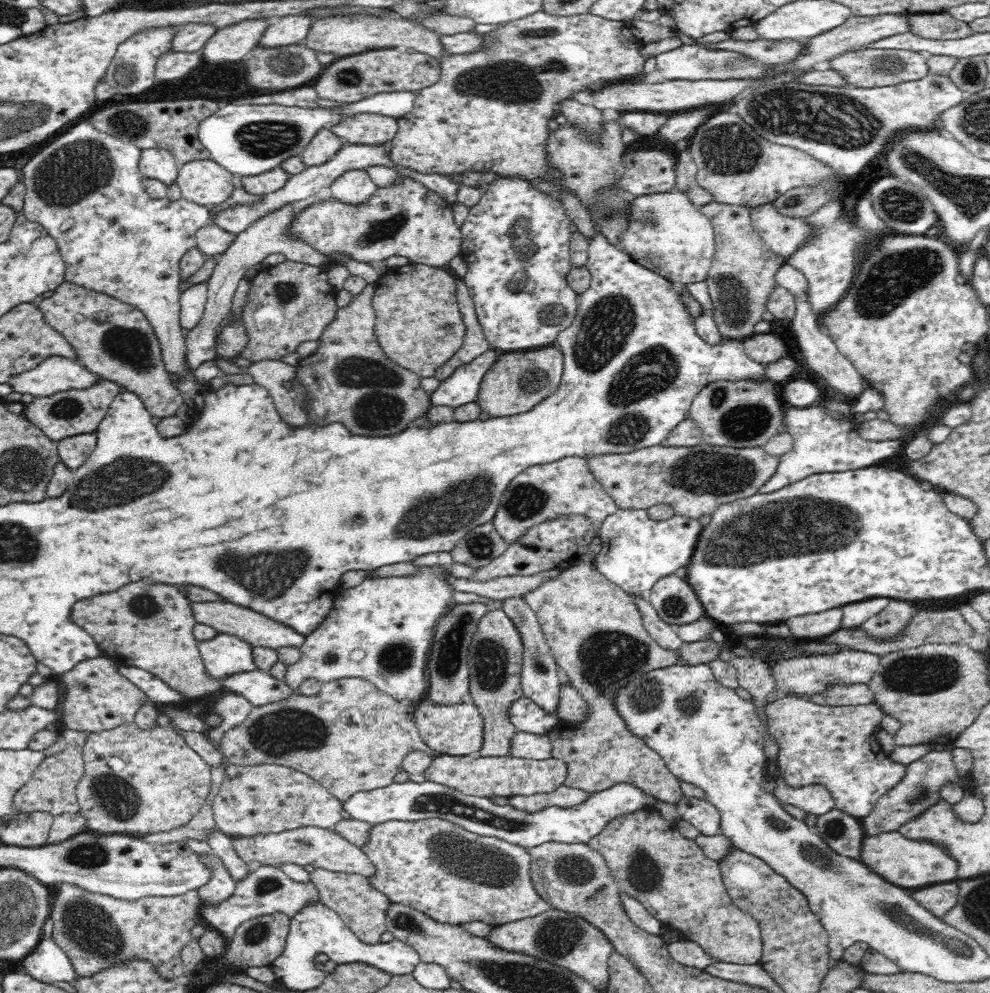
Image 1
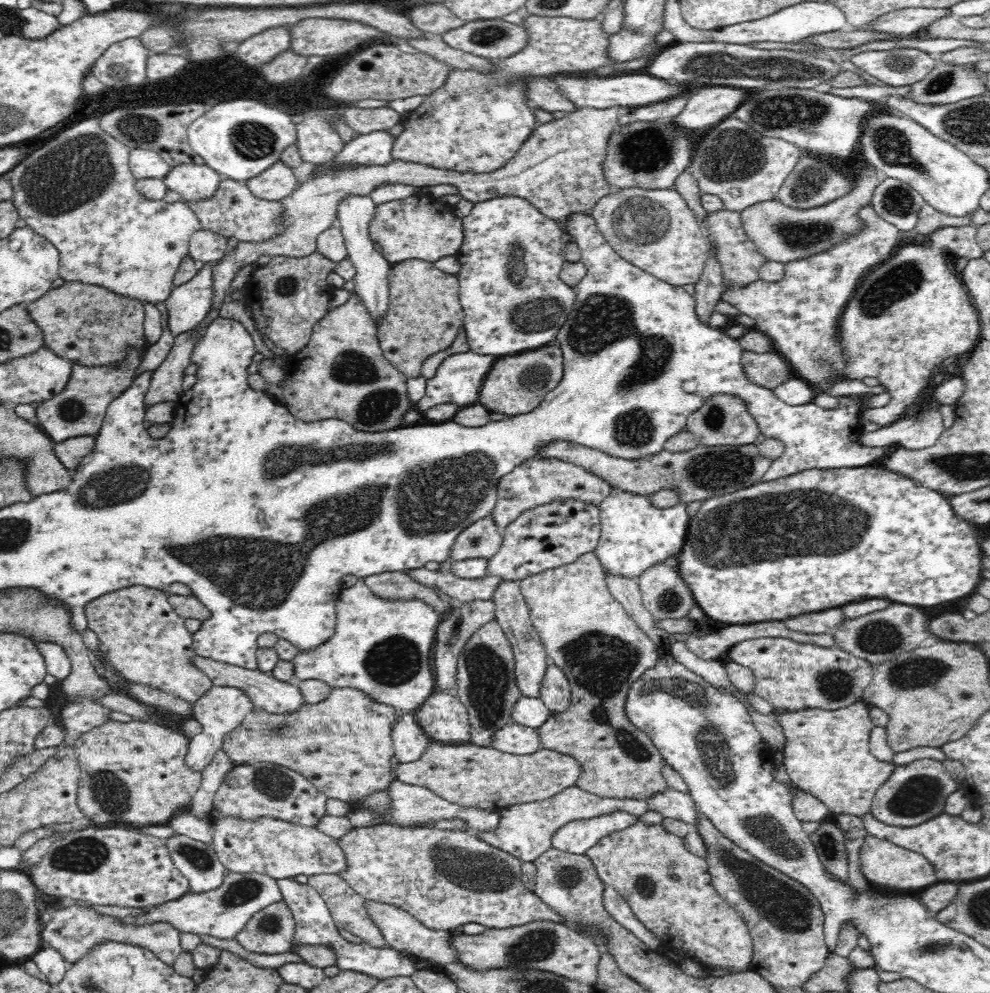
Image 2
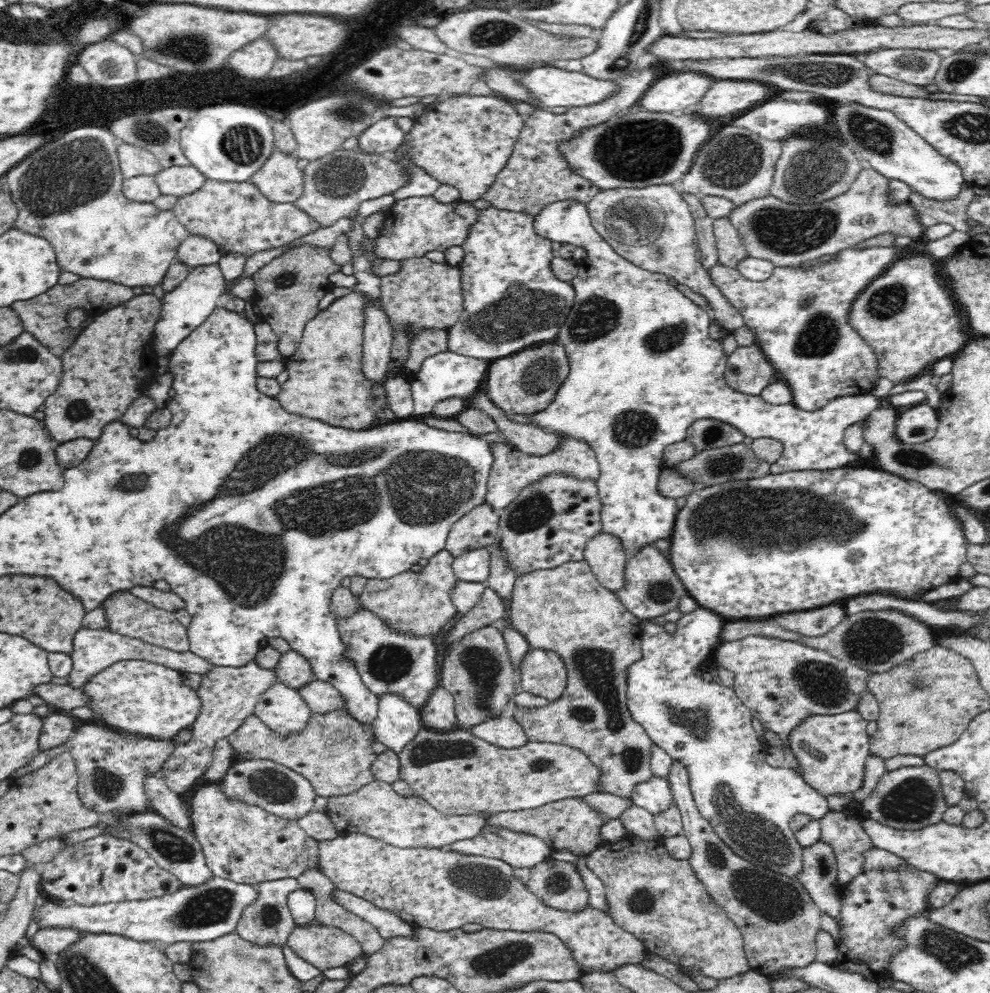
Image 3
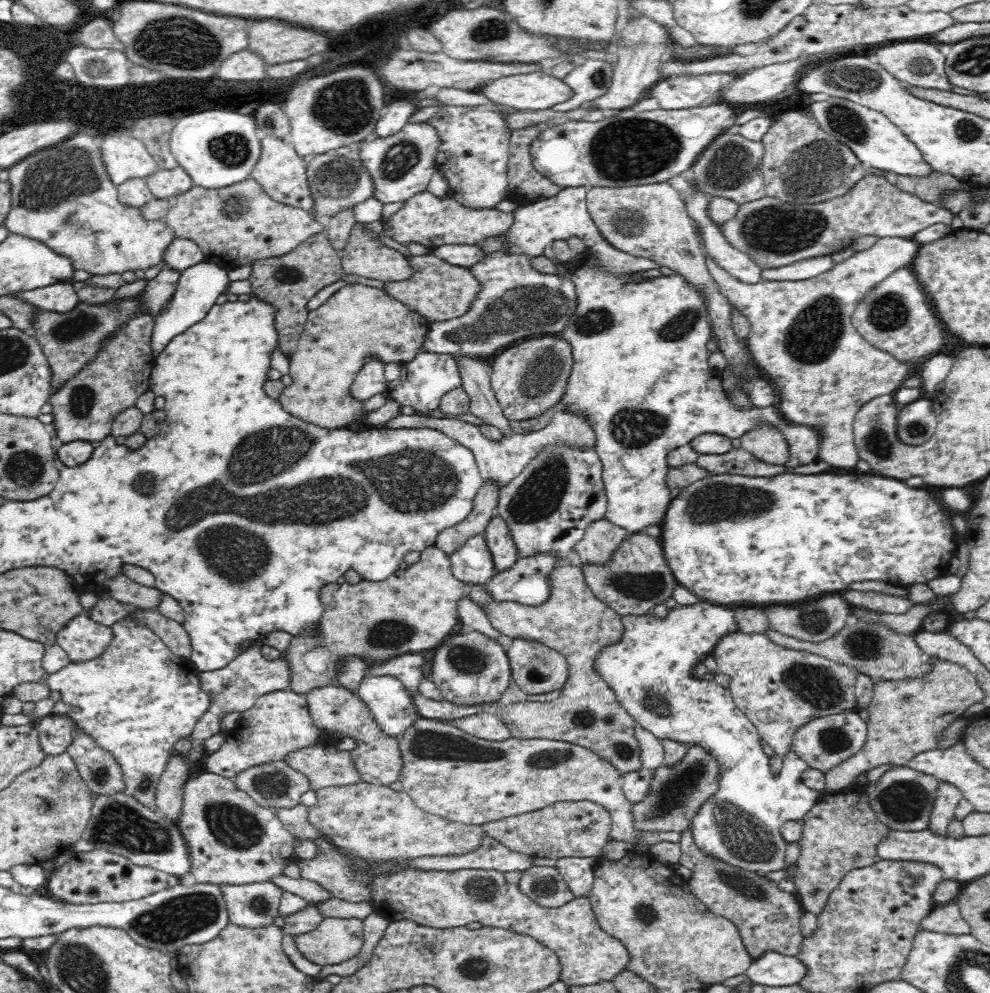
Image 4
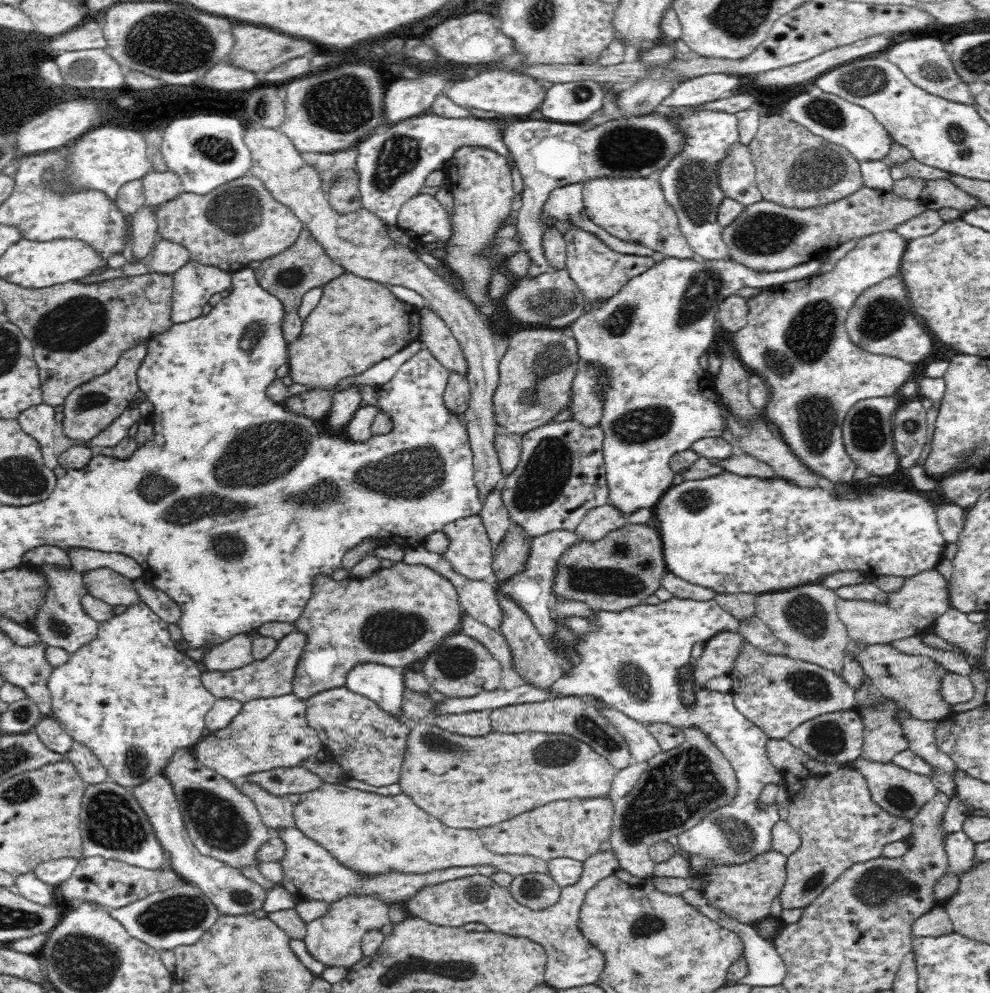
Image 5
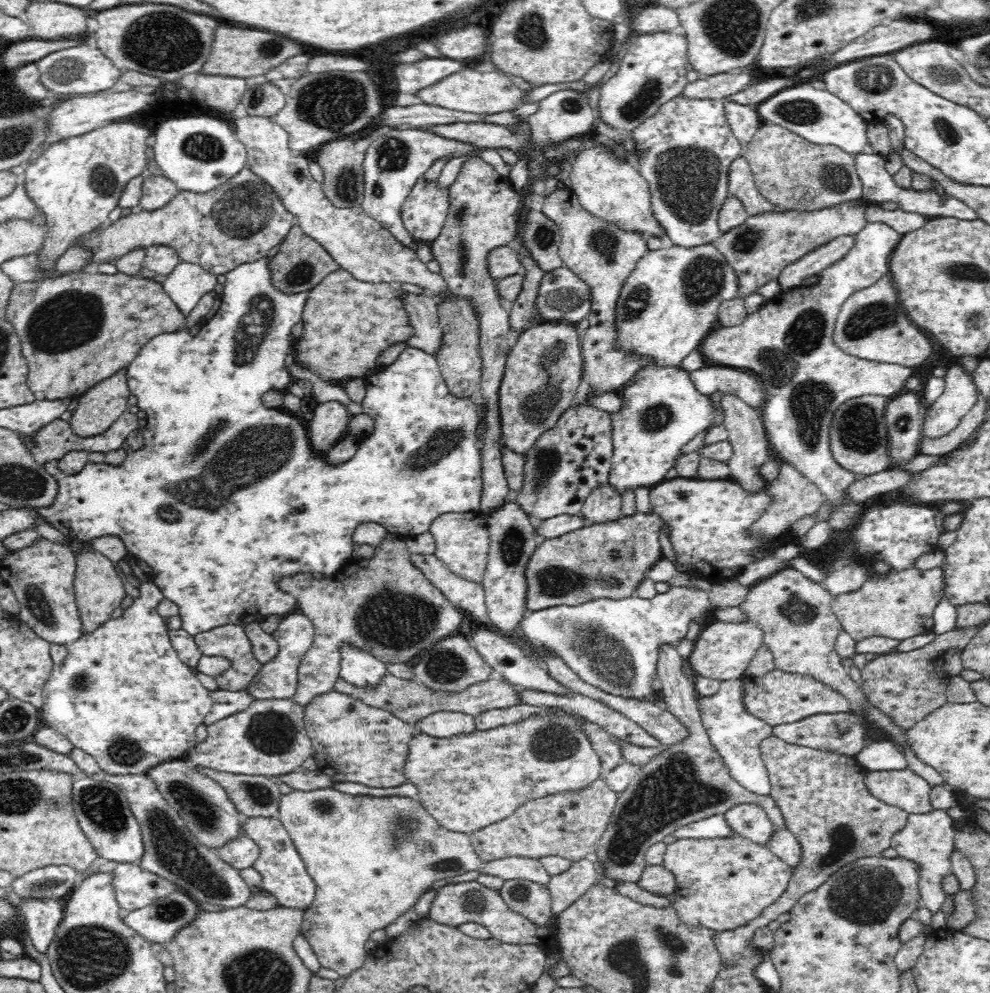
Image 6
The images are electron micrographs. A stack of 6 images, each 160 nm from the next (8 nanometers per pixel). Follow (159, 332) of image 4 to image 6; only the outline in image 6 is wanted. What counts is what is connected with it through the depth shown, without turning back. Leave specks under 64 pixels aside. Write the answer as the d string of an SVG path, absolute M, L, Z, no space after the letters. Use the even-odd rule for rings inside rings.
M184 261L161 280L166 294L186 317L204 294L219 290L221 286L220 276L204 270L203 266Z

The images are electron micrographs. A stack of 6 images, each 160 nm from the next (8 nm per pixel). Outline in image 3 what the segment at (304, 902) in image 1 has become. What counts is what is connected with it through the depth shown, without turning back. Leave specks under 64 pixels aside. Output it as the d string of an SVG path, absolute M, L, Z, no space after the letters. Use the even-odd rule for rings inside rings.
M216 876L200 886L182 886L172 894L139 901L113 902L96 906L82 906L71 903L57 904L46 901L40 910L35 910L35 919L39 920L41 928L44 928L44 926L71 926L88 933L117 934L126 938L133 938L138 942L150 942L153 944L160 942L166 946L174 944L174 942L180 942L180 940L188 940L188 942L193 943L208 942L234 933L244 909L257 901L258 897L257 885L234 882Z

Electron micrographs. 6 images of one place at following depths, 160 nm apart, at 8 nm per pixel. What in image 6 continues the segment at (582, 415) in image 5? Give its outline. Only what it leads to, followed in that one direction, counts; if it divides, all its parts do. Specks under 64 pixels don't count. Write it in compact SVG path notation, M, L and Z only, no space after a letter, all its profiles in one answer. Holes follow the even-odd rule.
M539 189L529 196L529 200L559 226L562 233L559 255L563 263L590 287L591 309L584 317L580 339L581 380L588 384L589 396L598 396L624 386L648 362L648 359L626 355L614 347L614 342L616 342L614 314L616 314L617 300L624 281L635 269L637 262L649 252L648 240L641 234L629 234L618 226L610 225L590 214L582 208L572 190L560 192L556 189L546 198L542 195L542 189Z

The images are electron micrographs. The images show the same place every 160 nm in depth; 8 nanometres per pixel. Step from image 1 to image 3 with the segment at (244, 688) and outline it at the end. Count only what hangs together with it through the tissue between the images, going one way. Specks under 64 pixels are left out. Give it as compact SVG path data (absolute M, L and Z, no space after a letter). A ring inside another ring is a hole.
M80 628L74 635L74 652L72 652L73 669L68 676L67 684L74 688L82 688L91 678L98 674L101 670L107 669L112 664L121 663L122 661L147 661L148 663L156 663L167 666L172 670L182 673L196 673L205 675L213 671L216 667L204 658L196 656L189 652L176 653L169 649L156 647L146 644L137 638L126 637L120 634L112 633L107 629L90 630L90 628ZM280 681L270 684L260 694L254 711L277 734L301 732L312 714L299 691Z

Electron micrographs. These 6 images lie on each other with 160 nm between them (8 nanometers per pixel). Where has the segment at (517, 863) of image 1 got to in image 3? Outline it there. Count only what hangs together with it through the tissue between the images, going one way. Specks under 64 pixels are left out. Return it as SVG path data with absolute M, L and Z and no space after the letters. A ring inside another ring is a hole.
M346 833L332 840L319 841L320 865L338 889L368 900L377 907L400 915L406 922L420 929L447 931L476 922L483 928L496 930L540 930L559 936L571 948L584 973L600 969L613 972L623 964L638 964L648 954L645 946L634 934L620 928L614 919L603 910L590 907L582 912L566 912L544 904L523 882L514 876L514 867L496 858L462 854L453 848L400 848L386 844L379 838L362 833Z

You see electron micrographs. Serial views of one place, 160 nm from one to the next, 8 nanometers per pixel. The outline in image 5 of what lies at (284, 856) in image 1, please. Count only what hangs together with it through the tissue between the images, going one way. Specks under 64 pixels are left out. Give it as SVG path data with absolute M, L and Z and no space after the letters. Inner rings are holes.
M188 748L175 750L163 774L171 782L186 830L194 846L203 856L216 858L240 872L246 867L259 868L264 864L257 855L258 849L275 833L261 819L254 801L237 786L236 782L200 764Z

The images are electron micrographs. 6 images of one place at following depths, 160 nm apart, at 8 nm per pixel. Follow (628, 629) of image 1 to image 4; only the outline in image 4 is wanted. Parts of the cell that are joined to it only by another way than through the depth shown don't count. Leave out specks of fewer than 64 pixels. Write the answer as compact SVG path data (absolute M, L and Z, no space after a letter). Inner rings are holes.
M582 563L580 565L556 566L550 576L551 594L548 601L542 605L530 606L514 601L491 602L489 594L482 585L470 590L470 599L486 611L486 617L492 627L504 636L514 639L524 639L527 641L541 642L545 646L551 647L564 656L569 667L569 677L565 685L560 690L560 696L555 697L550 703L540 703L534 701L521 701L502 706L502 720L508 729L512 731L512 736L521 739L556 739L557 741L569 742L578 746L588 747L592 752L598 754L604 761L615 766L620 774L625 775L643 768L640 756L640 743L636 738L636 721L629 714L616 698L608 683L597 671L596 660L598 656L610 648L620 644L626 625L622 623L622 616L616 613L613 604L602 602L592 593L588 583L586 583Z

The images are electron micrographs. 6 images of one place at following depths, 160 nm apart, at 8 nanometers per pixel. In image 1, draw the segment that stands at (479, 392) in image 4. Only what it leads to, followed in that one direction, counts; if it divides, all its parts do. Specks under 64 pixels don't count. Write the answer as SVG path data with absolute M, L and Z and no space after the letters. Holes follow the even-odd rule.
M702 443L698 446L650 446L633 450L626 454L609 454L588 457L587 463L595 479L614 499L619 509L645 510L659 504L670 505L674 514L681 517L699 519L711 515L720 505L748 498L759 492L759 488L768 482L778 465L780 457L768 454L763 447L730 448Z

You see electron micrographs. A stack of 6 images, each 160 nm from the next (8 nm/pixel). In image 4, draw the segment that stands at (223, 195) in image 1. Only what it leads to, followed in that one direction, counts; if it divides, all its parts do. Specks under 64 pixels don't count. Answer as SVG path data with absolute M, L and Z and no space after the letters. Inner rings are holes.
M178 166L173 170L159 170L146 177L146 183L155 198L170 198L194 187L192 177L184 168Z

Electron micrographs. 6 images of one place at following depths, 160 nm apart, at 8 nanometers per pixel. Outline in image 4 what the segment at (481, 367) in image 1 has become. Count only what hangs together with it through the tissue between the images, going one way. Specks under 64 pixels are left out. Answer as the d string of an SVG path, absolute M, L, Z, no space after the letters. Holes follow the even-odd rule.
M422 351L410 362L399 364L401 374L394 382L388 382L386 393L395 398L409 415L428 416L430 412L438 410L441 398L451 390L463 388L461 372L459 371L460 355L438 354Z

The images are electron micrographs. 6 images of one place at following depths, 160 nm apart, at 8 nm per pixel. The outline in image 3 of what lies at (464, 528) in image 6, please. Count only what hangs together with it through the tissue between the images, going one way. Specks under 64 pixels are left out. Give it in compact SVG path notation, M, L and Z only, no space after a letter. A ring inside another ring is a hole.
M491 549L469 550L453 562L453 571L458 581L486 583L491 567Z

